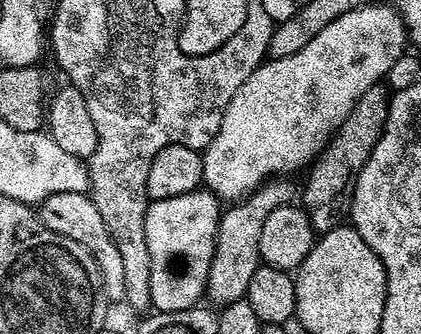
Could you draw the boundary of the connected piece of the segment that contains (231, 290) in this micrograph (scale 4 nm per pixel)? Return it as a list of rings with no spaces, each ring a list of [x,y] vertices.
[[[272,178],[243,199],[234,201],[230,206],[222,209],[205,293],[206,299],[212,300],[210,301],[212,305],[226,306],[246,297],[249,281],[261,266],[259,243],[261,242],[261,226],[265,226],[265,218],[269,218],[269,214],[273,214],[277,206],[290,204],[296,199],[296,189],[294,192],[287,180],[290,179]]]

